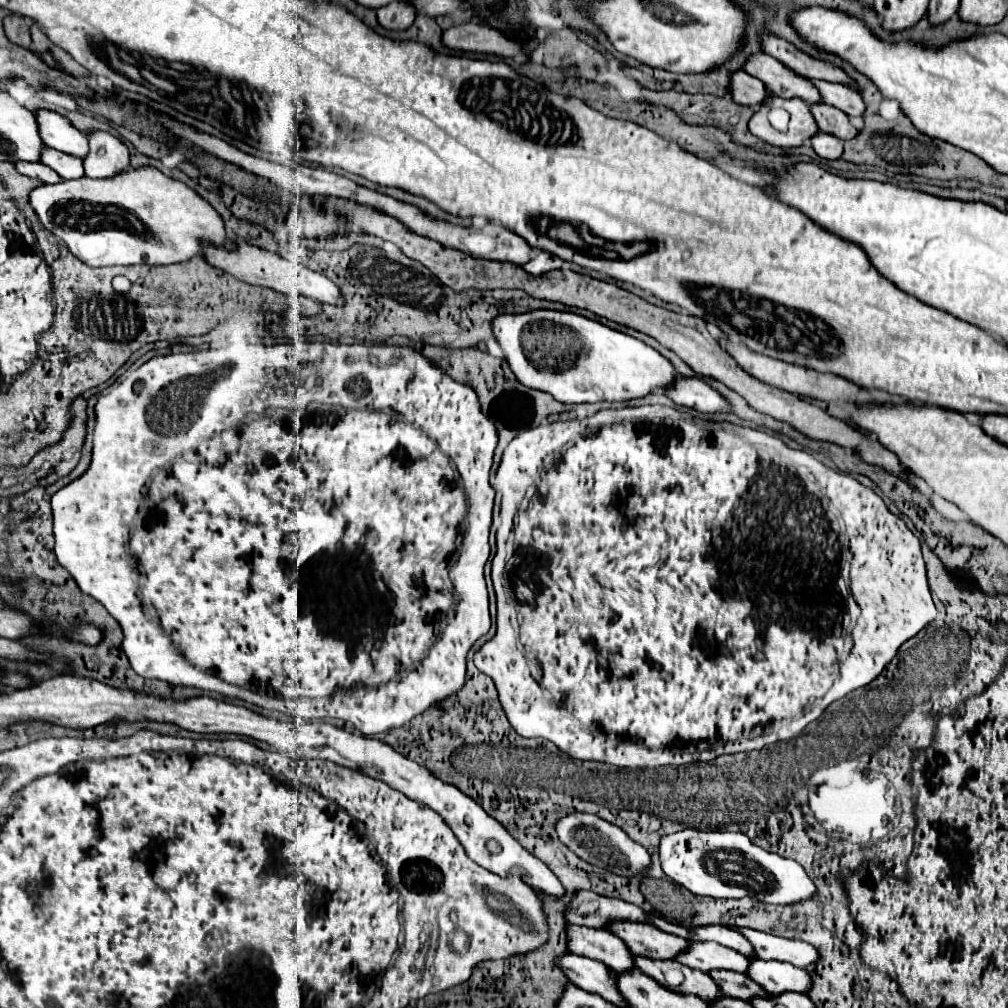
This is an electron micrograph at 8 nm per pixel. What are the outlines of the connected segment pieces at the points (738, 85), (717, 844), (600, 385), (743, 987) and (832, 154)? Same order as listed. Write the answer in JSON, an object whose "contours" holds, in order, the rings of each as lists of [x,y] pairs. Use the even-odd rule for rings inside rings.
{"contours":[[[[733,71],[731,73],[731,81],[729,81],[727,91],[735,103],[749,105],[749,107],[751,105],[759,107],[759,103],[763,103],[765,97],[769,95],[767,87],[759,79],[747,75],[745,71]]],[[[683,829],[661,835],[659,861],[663,873],[695,895],[745,897],[755,895],[765,903],[797,903],[813,895],[815,885],[793,859],[769,853],[749,841],[743,833]]],[[[535,309],[517,315],[497,315],[491,321],[491,329],[517,381],[525,387],[551,393],[561,403],[597,403],[605,399],[627,401],[661,391],[677,375],[673,365],[649,345],[595,319],[569,311]],[[553,329],[561,335],[575,335],[575,339],[585,347],[577,355],[573,355],[569,349],[565,355],[559,355],[559,349],[557,353],[551,353],[549,331]]],[[[713,969],[713,971],[709,971],[709,977],[729,997],[737,997],[737,999],[749,1001],[753,995],[765,995],[763,987],[757,987],[757,983],[753,979],[749,979],[749,975],[745,975],[745,973]]],[[[819,131],[813,139],[811,139],[811,145],[815,149],[815,153],[823,159],[839,159],[841,153],[843,153],[843,141],[835,135],[829,135],[829,133],[823,133]]]]}

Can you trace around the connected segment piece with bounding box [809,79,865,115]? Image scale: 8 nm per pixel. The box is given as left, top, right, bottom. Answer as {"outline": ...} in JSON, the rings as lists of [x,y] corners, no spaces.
{"outline":[[[809,79],[821,93],[823,103],[829,103],[841,111],[845,111],[847,115],[863,115],[865,111],[865,103],[861,99],[861,95],[841,83],[829,83],[829,81],[821,81],[821,79]]]}

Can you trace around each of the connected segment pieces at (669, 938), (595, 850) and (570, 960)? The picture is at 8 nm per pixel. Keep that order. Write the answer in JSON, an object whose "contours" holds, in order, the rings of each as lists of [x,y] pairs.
{"contours":[[[[611,921],[607,923],[609,931],[623,939],[635,955],[645,955],[651,959],[673,959],[681,947],[685,947],[685,939],[665,933],[649,923],[635,923],[635,921]]],[[[569,813],[565,817],[561,817],[555,823],[557,829],[557,837],[563,845],[567,845],[573,853],[577,853],[581,859],[593,863],[593,865],[601,865],[607,871],[613,871],[617,875],[625,875],[625,877],[637,877],[643,873],[643,869],[651,863],[651,857],[647,853],[645,847],[637,845],[635,841],[629,839],[629,835],[619,829],[617,825],[597,817],[597,815],[589,815],[589,813]]],[[[567,951],[557,959],[557,967],[565,971],[569,981],[577,983],[577,987],[585,991],[599,991],[611,1003],[625,1007],[625,999],[621,999],[621,995],[617,995],[617,987],[613,987],[613,973],[603,963]]]]}

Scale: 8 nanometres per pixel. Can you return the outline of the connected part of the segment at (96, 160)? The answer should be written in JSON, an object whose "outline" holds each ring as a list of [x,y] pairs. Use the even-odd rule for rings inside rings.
{"outline":[[[107,131],[87,135],[89,153],[83,157],[87,177],[109,177],[129,167],[129,149]]]}

